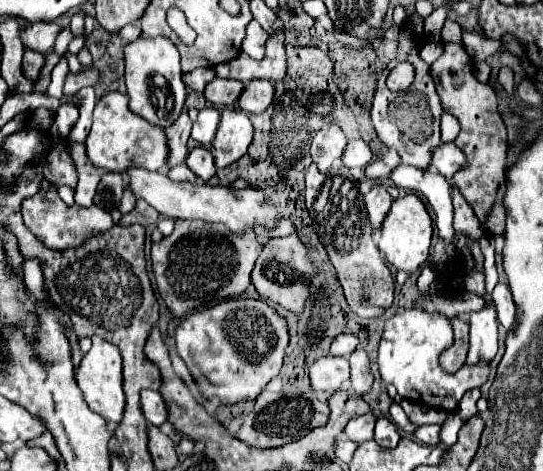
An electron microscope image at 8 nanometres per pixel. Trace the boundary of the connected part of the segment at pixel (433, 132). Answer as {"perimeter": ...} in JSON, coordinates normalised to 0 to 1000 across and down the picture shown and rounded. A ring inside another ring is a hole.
{"perimeter":[[[738,55],[735,64],[735,98],[731,98],[731,119],[716,132],[716,140],[709,144],[698,178],[694,178],[694,195],[687,208],[687,229],[683,229],[683,255],[691,268],[691,280],[698,289],[698,297],[716,310],[727,314],[742,340],[742,348],[757,348],[768,357],[790,357],[794,348],[794,327],[797,318],[812,306],[808,293],[808,251],[812,251],[812,212],[805,204],[797,166],[790,161],[790,140],[772,123],[772,115],[750,115],[750,85],[764,85],[761,68],[750,55]],[[735,132],[757,132],[764,144],[764,170],[761,178],[746,191],[746,195],[716,195],[713,183],[705,183],[709,161],[716,157],[720,144],[727,144]]]}

